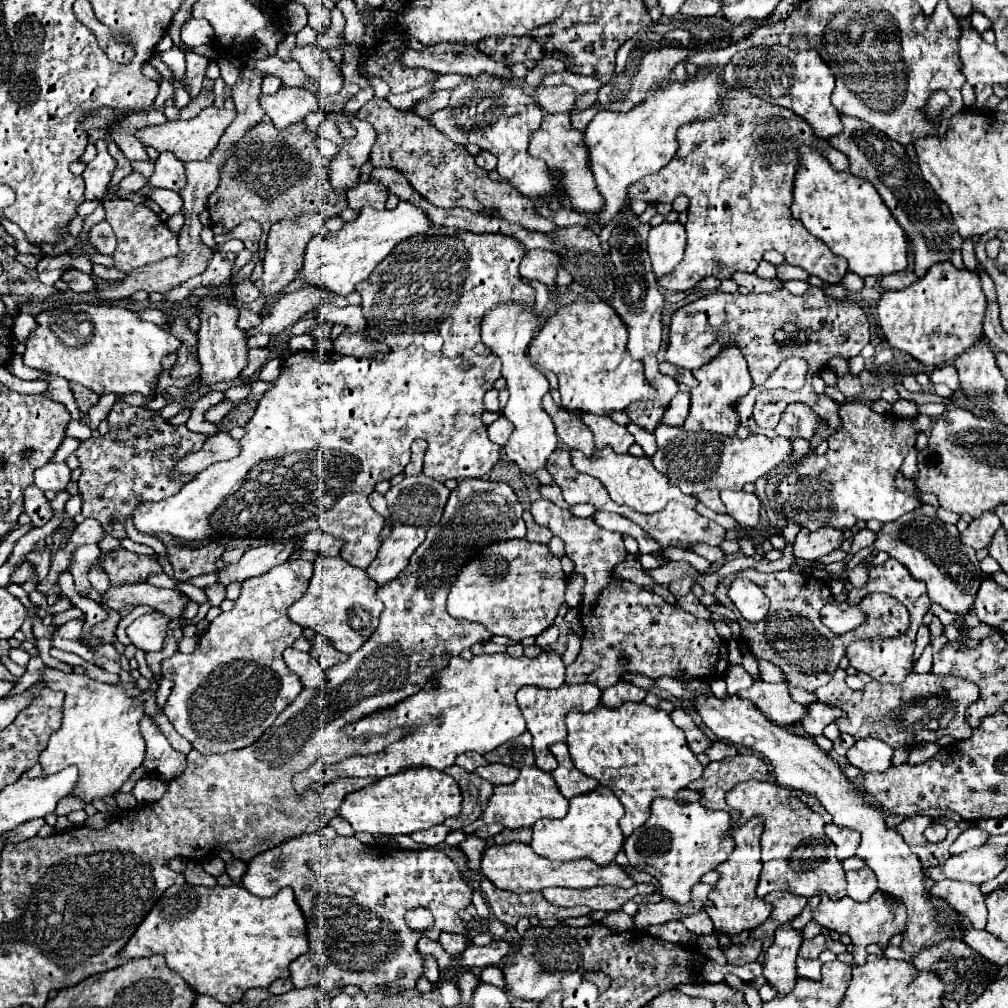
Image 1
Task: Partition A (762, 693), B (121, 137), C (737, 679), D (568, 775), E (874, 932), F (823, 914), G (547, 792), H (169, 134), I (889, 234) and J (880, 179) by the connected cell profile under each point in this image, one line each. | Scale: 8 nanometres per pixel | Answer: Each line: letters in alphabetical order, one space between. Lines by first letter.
A
B
C
D
E F
G
H
I
J

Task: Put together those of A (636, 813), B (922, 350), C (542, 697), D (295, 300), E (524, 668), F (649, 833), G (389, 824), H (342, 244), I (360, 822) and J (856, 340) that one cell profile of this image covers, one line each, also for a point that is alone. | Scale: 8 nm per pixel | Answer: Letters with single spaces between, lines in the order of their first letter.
A
B
C
D
E
F
G I
H
J

